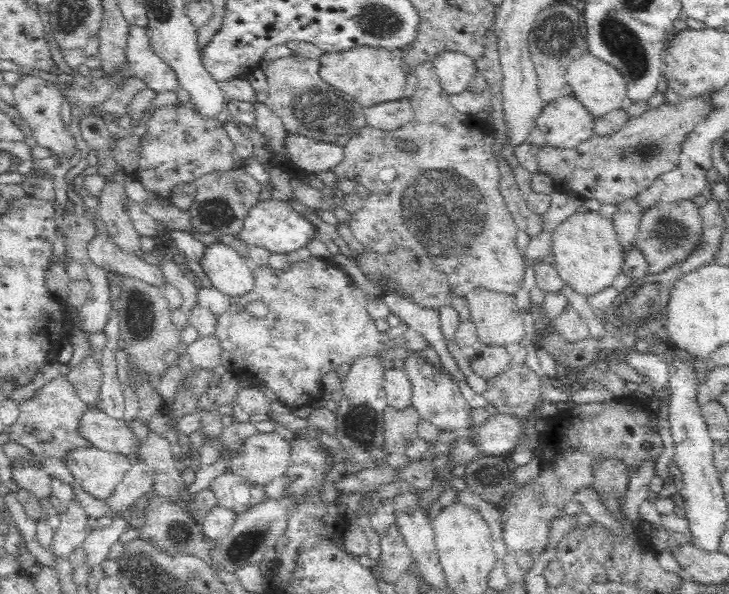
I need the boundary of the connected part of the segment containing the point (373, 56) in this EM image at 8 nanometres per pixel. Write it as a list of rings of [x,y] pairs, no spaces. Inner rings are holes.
[[[356,47],[344,52],[324,53],[320,59],[320,76],[337,89],[348,93],[363,107],[404,98],[406,74],[400,52],[384,48]]]

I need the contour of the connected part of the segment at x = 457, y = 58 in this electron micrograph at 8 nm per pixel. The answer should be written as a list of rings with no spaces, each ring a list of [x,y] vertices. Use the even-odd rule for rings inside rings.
[[[440,52],[436,54],[433,65],[442,88],[448,94],[469,90],[471,81],[478,75],[476,61],[466,53]]]

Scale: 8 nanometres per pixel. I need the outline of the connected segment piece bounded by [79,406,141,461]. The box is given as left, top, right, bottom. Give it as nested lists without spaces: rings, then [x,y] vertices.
[[[90,406],[82,416],[80,433],[94,443],[94,447],[106,452],[125,455],[139,461],[141,452],[140,438],[134,434],[130,421],[110,417],[96,407]]]

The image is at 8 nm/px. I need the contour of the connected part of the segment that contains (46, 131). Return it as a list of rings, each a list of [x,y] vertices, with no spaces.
[[[22,74],[12,90],[16,99],[16,108],[25,119],[27,128],[32,132],[37,145],[48,149],[56,157],[71,157],[77,150],[76,140],[71,130],[64,129],[64,120],[60,117],[64,96],[56,84],[34,74]]]

